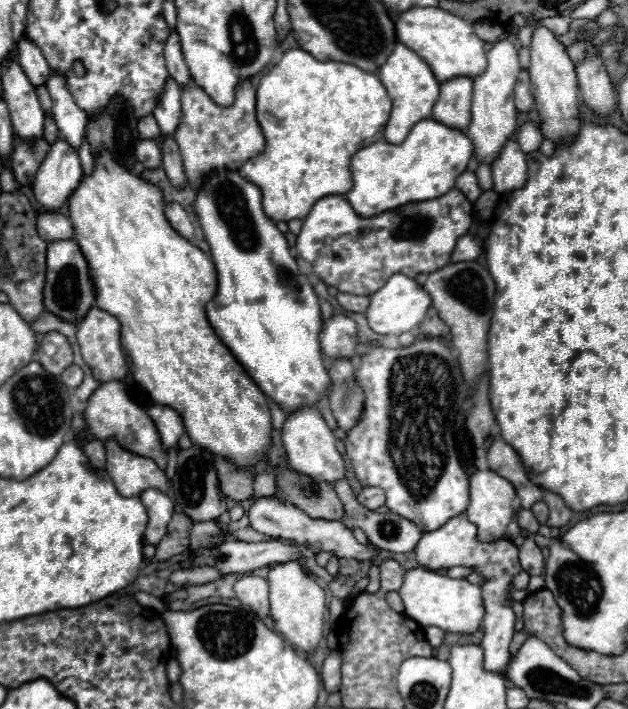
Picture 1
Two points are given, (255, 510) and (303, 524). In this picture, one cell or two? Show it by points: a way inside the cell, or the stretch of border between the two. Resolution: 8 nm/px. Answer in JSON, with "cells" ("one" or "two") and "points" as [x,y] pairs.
{"cells":"one","points":[[279,514]]}

